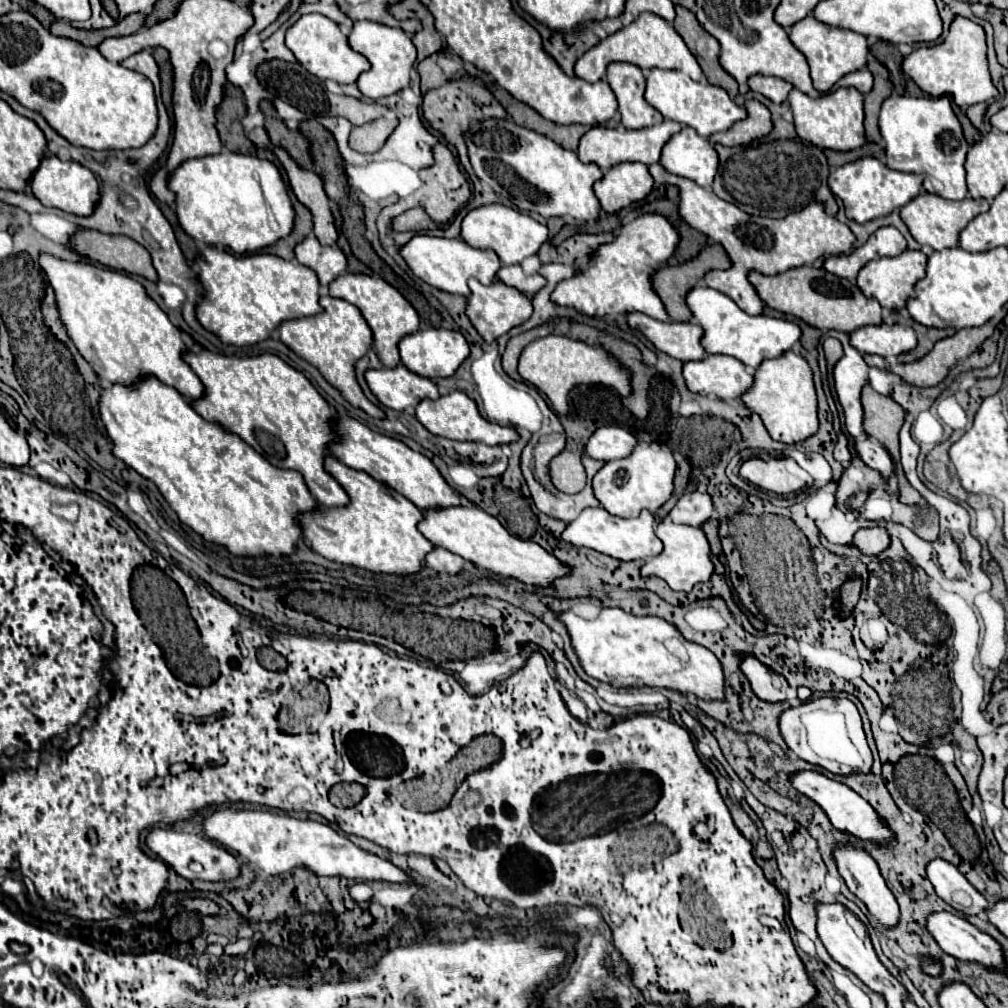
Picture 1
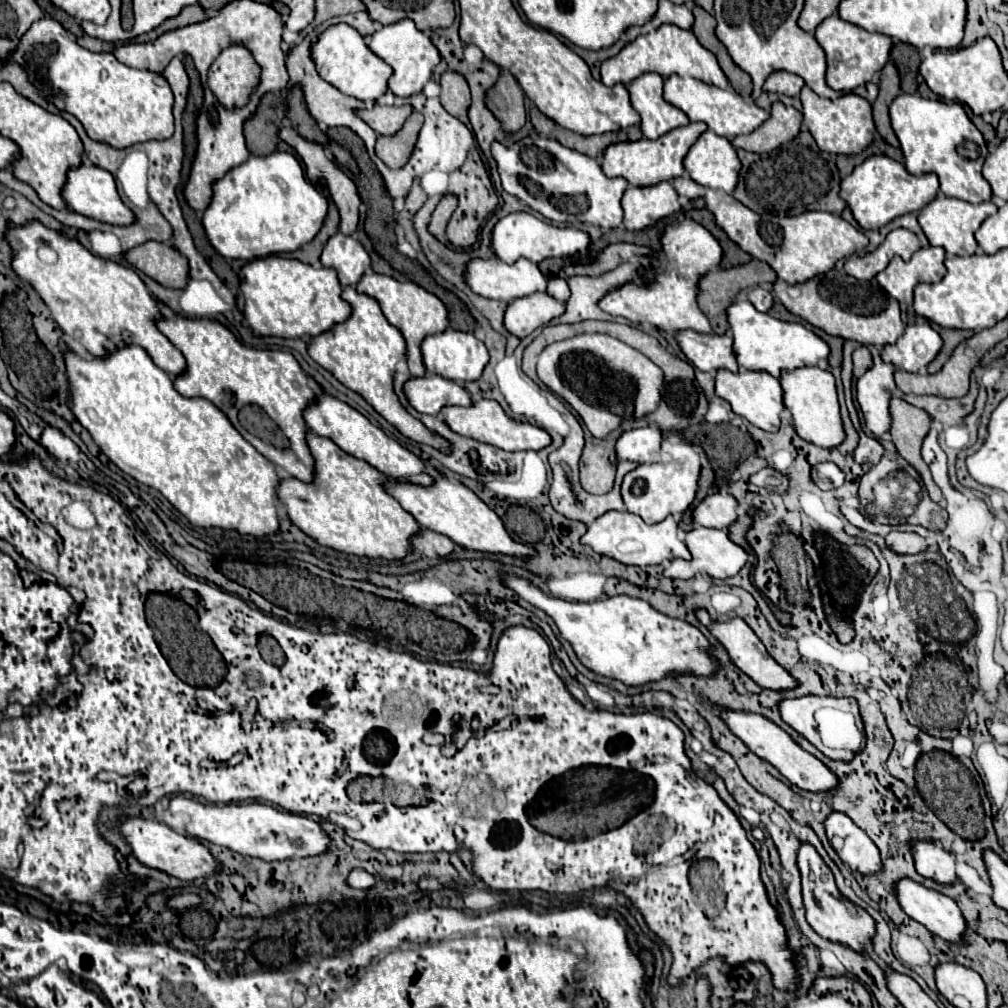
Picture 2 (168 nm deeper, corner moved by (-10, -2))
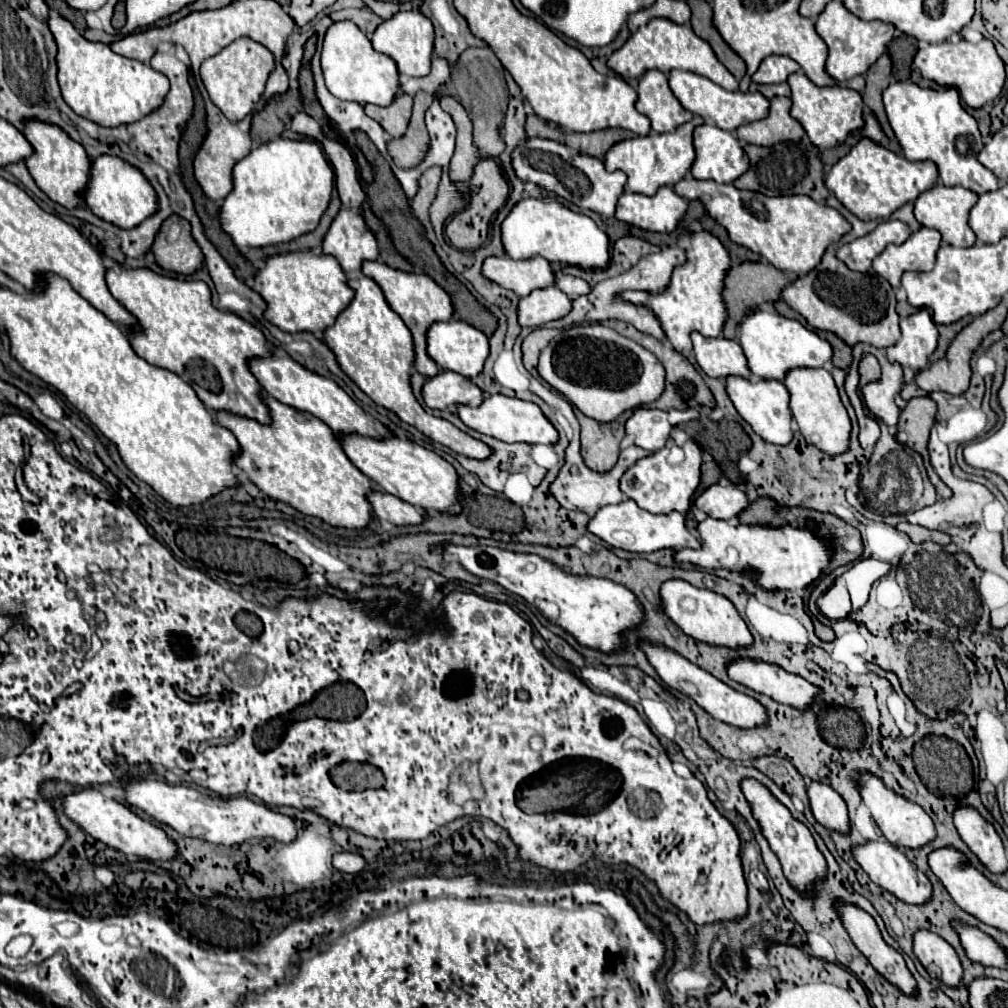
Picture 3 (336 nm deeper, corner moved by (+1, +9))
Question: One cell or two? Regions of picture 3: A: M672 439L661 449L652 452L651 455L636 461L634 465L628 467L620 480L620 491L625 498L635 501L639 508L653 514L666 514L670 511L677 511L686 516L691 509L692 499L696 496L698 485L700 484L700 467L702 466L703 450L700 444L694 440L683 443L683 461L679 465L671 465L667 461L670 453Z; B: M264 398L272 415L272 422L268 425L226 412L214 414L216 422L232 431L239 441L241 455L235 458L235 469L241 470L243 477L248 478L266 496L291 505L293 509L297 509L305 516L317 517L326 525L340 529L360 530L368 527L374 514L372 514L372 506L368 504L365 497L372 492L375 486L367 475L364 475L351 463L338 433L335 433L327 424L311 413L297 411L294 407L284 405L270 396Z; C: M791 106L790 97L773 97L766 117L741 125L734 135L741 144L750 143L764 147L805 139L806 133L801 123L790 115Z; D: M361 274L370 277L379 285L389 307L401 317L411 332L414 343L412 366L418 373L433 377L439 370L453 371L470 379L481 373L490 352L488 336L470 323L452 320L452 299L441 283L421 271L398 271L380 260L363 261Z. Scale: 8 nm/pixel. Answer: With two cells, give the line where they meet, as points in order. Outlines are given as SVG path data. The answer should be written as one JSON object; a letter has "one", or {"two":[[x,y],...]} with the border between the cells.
{"A":"one","B":"one","C":"one","D":{"two":[[451,320],[435,321],[425,332],[426,354],[440,369]]}}

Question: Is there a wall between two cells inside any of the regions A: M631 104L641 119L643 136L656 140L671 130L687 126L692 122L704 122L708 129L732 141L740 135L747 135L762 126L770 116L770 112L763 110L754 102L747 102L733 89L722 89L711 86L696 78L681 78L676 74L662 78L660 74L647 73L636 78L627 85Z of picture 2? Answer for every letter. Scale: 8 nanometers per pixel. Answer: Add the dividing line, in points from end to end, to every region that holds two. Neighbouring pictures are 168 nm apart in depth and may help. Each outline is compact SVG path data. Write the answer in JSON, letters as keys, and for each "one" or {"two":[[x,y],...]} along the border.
{"A":{"two":[[665,79],[663,81],[662,95],[691,120]]}}

